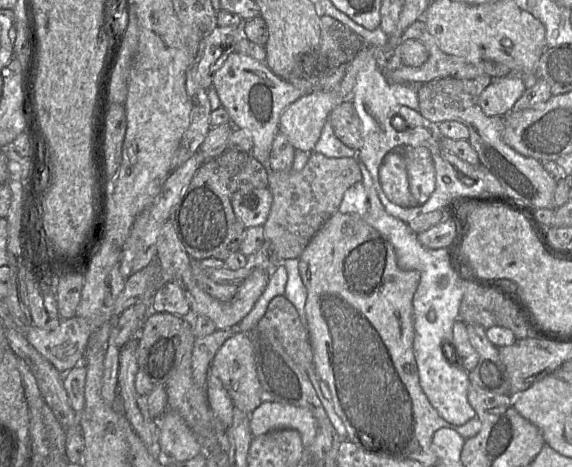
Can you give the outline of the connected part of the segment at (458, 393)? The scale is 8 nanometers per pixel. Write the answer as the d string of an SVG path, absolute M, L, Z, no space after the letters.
M358 162L362 179L349 187L342 198L339 211L358 214L366 223L385 236L395 250L397 265L402 270L420 273L420 282L413 296L414 342L413 350L418 367L419 382L432 406L442 418L454 425L463 425L477 416L468 401L471 381L468 372L460 367L458 358L451 359L454 348L449 349L453 325L459 319L464 296L464 282L451 269L446 248L424 247L416 234L404 221L392 216L384 208L373 184L370 172L363 162Z

